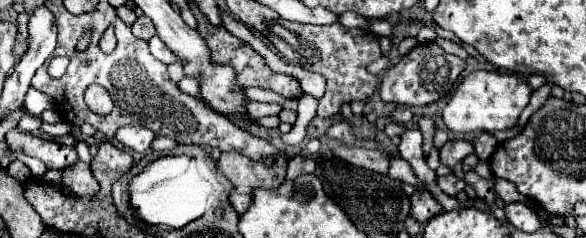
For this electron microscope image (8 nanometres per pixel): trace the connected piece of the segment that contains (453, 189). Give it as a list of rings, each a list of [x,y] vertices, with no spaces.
[[[453,174],[439,176],[439,178],[437,178],[437,184],[439,184],[439,188],[441,188],[445,194],[449,194],[449,196],[455,196],[459,190],[465,188],[465,182],[463,182],[463,180],[457,180]]]

